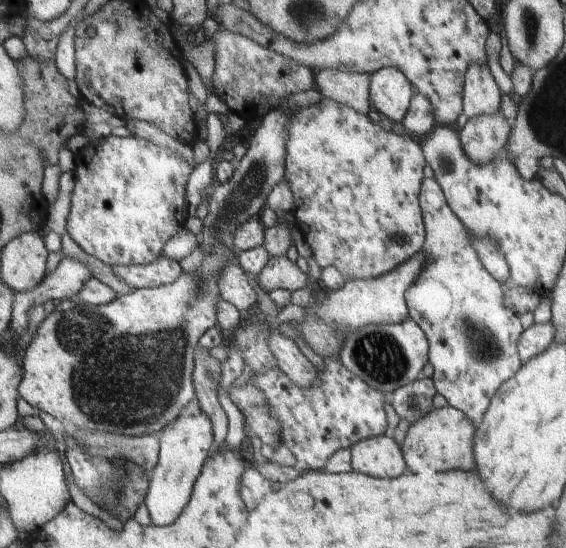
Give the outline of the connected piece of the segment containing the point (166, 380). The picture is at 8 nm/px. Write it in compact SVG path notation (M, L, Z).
M285 103L267 114L238 162L233 178L225 184L216 182L214 185L213 193L209 195L209 214L202 220L202 229L197 235L199 247L205 254L205 262L195 274L185 272L177 282L155 288L135 289L129 294L118 295L106 305L90 305L75 296L55 306L55 310L39 326L23 357L24 376L20 384L20 396L26 402L37 408L41 415L47 413L69 429L143 436L159 435L179 417L179 412L193 398L197 398L194 354L201 336L209 328L218 327L217 304L223 299L219 290L221 270L227 262L236 262L236 256L239 256L239 249L234 244L235 232L245 222L260 217L266 210L269 196L286 178L287 126L291 116L297 114L299 109L291 103Z

